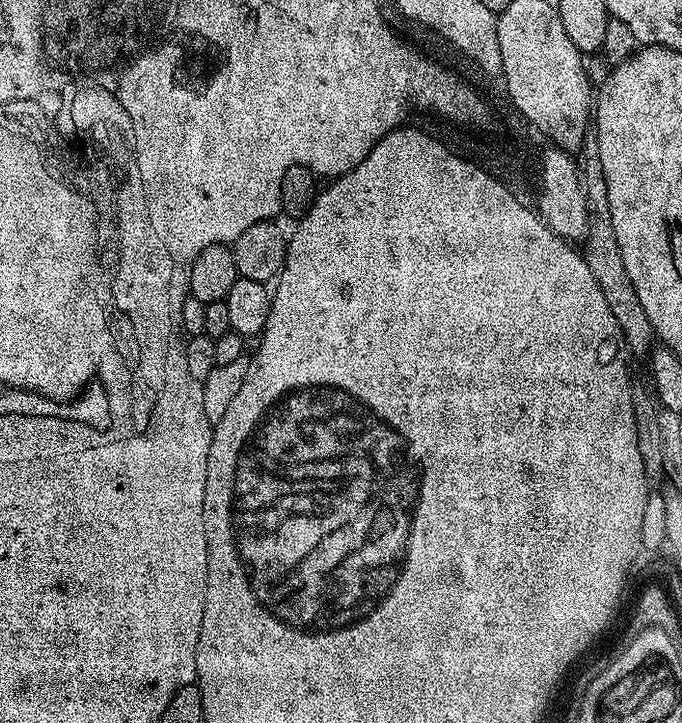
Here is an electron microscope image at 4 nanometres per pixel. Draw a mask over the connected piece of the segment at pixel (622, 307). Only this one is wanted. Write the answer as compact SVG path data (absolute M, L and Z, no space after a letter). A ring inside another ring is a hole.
M589 128L583 135L583 144L578 150L580 155L581 177L584 182L584 192L587 198L588 210L588 235L585 237L584 257L590 272L598 281L598 286L605 295L606 304L613 311L614 318L618 321L621 339L627 351L641 358L647 357L654 346L655 332L652 323L646 318L642 302L638 299L629 274L626 273L625 262L614 235L614 226L610 215L610 202L607 193L605 171L602 168L601 154L599 153L598 134L595 129Z

